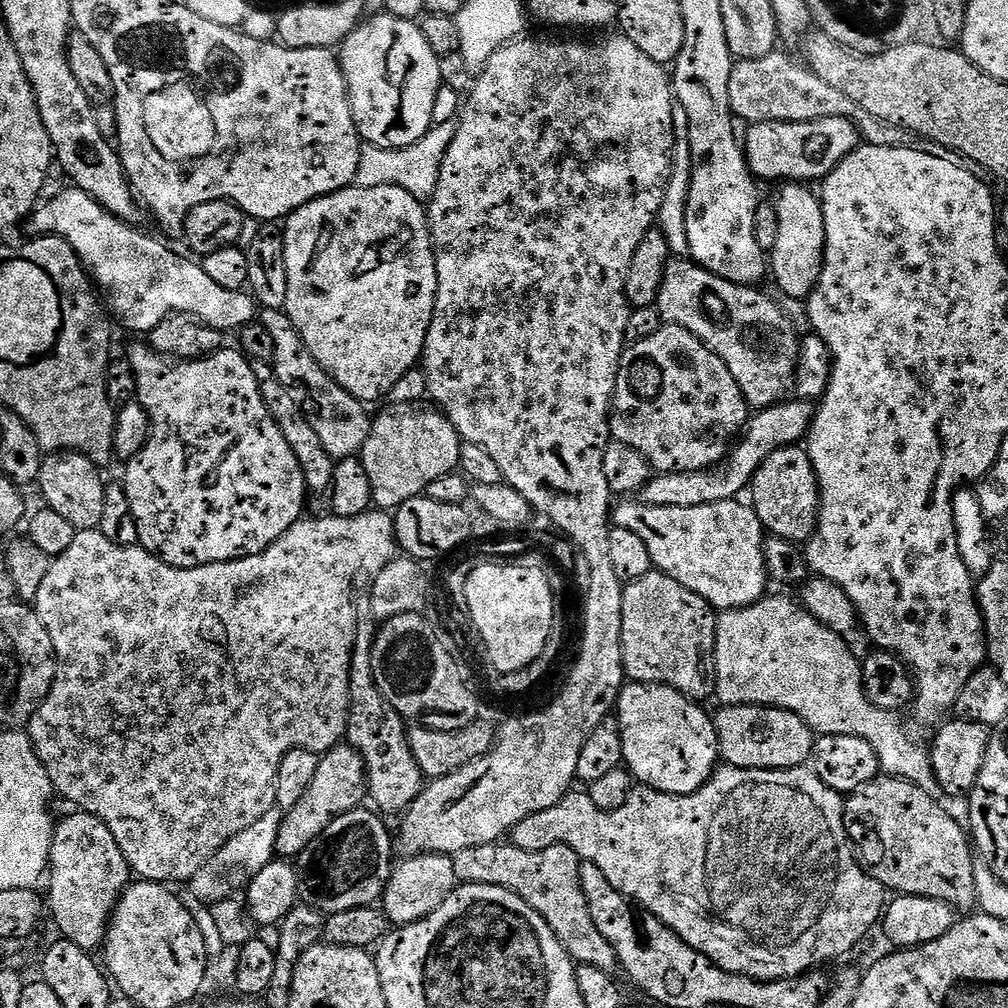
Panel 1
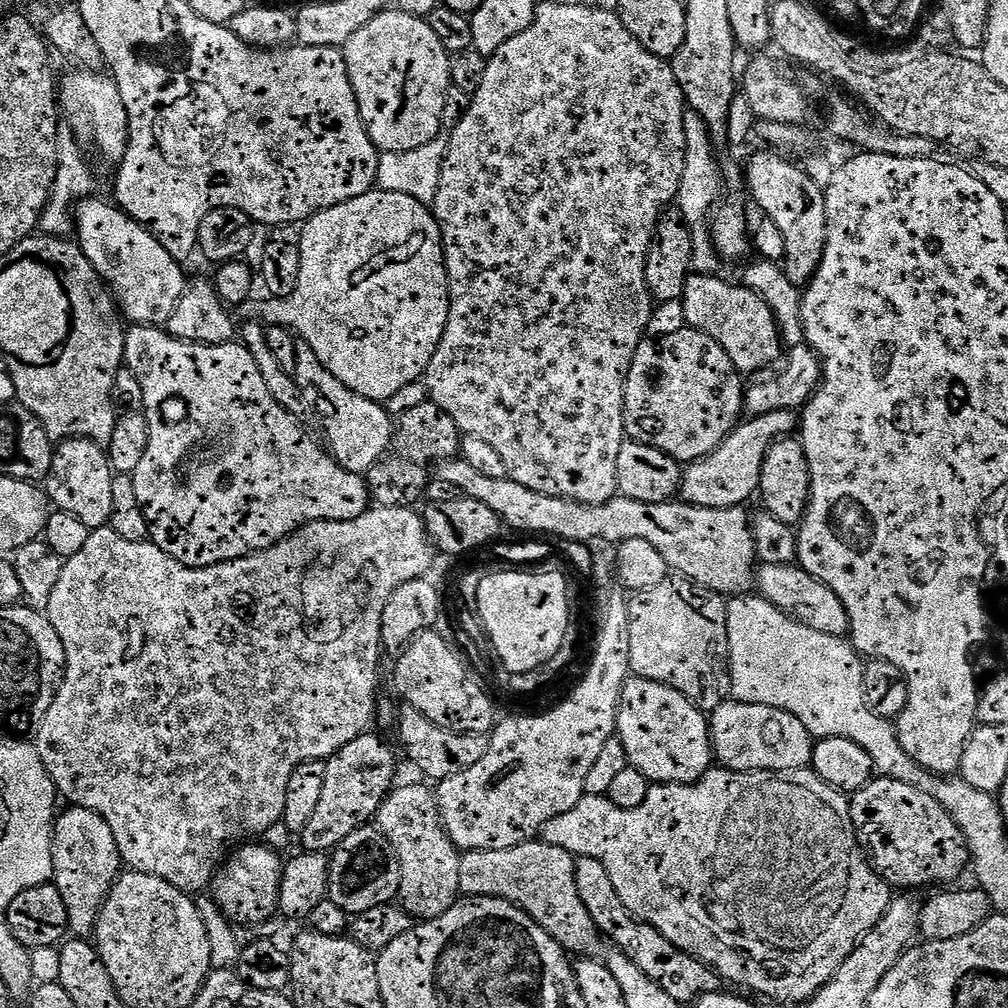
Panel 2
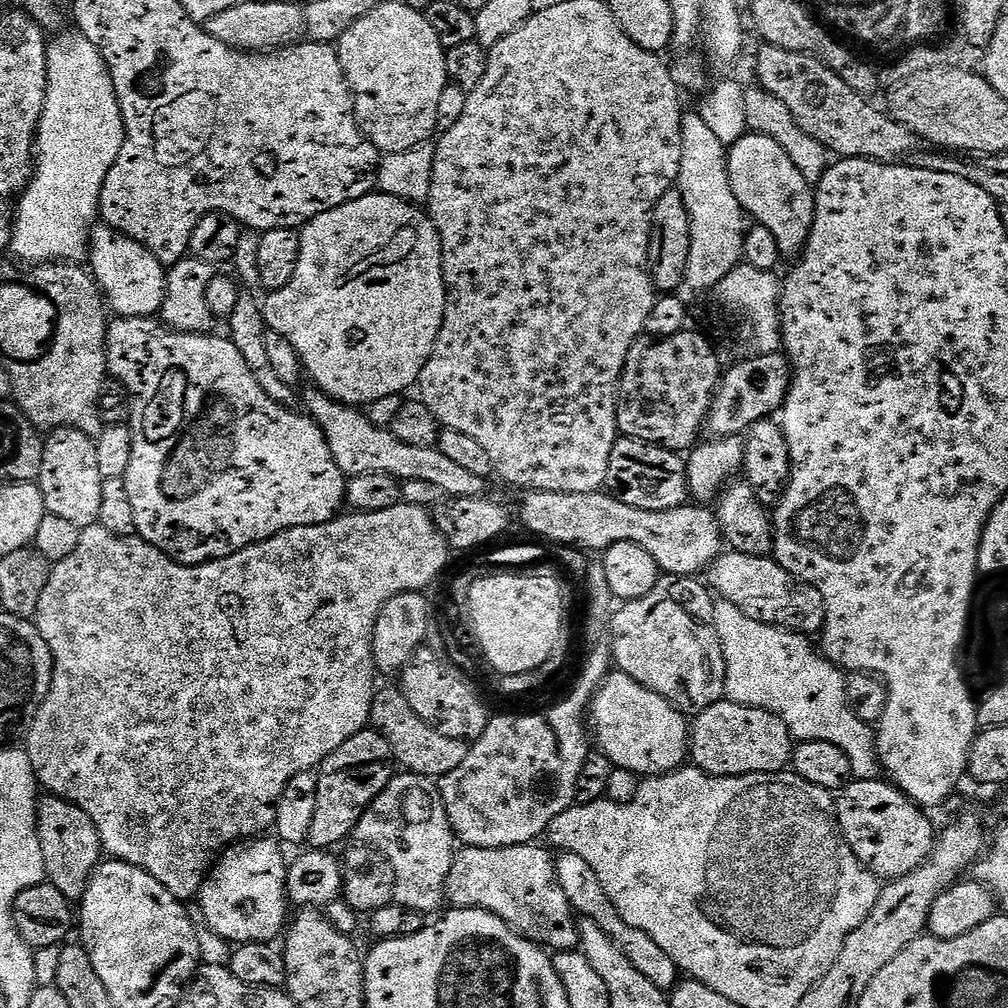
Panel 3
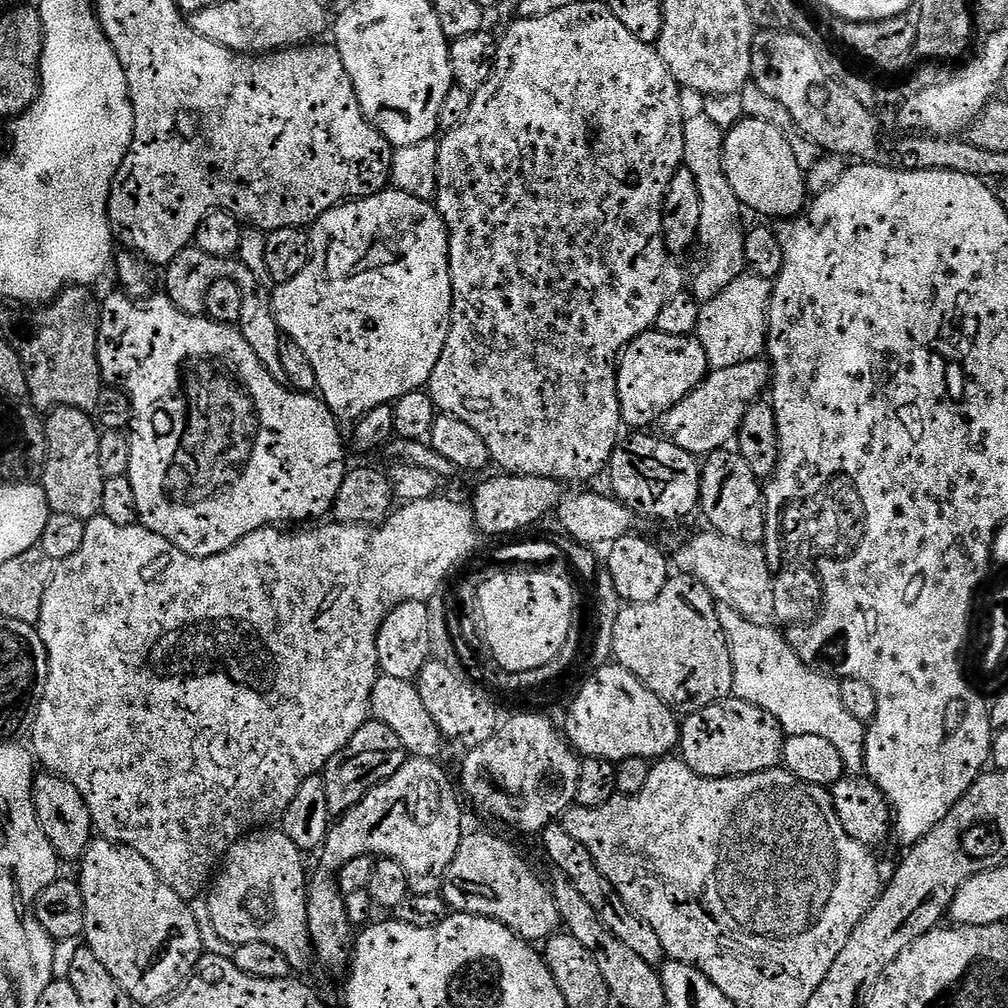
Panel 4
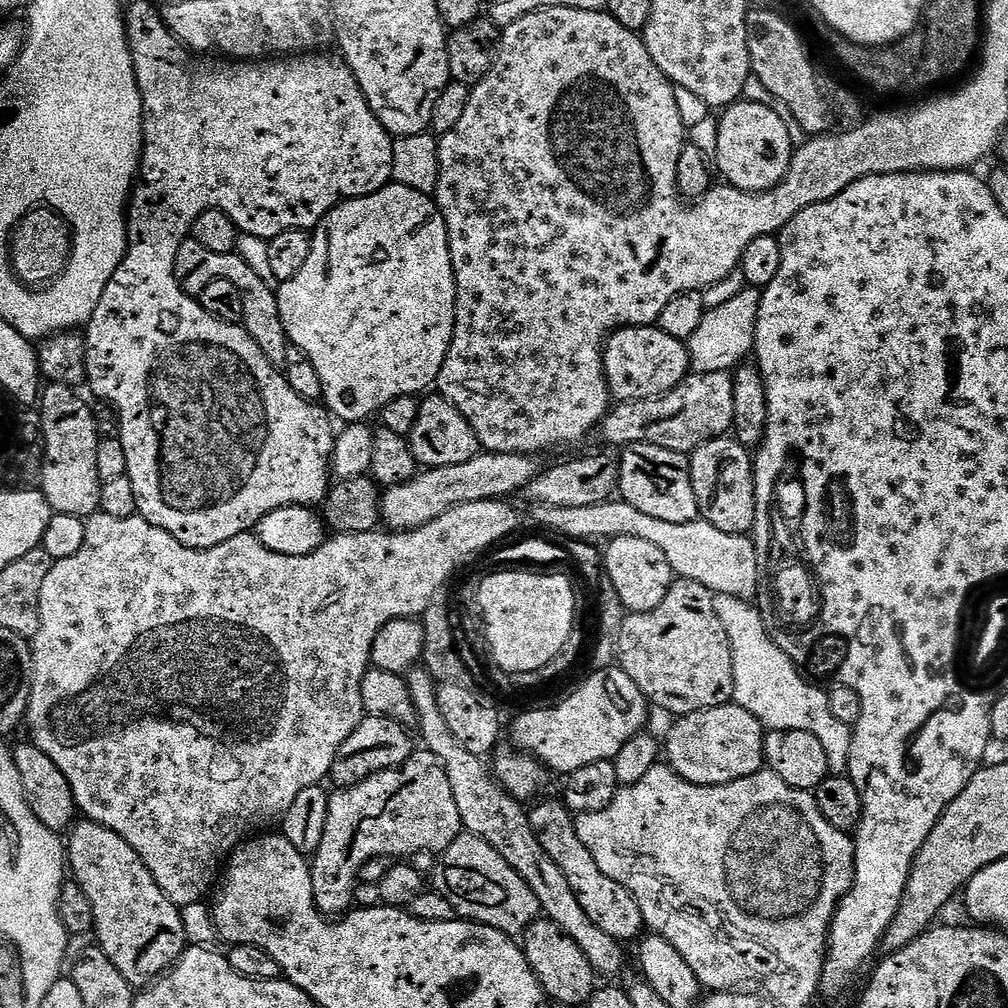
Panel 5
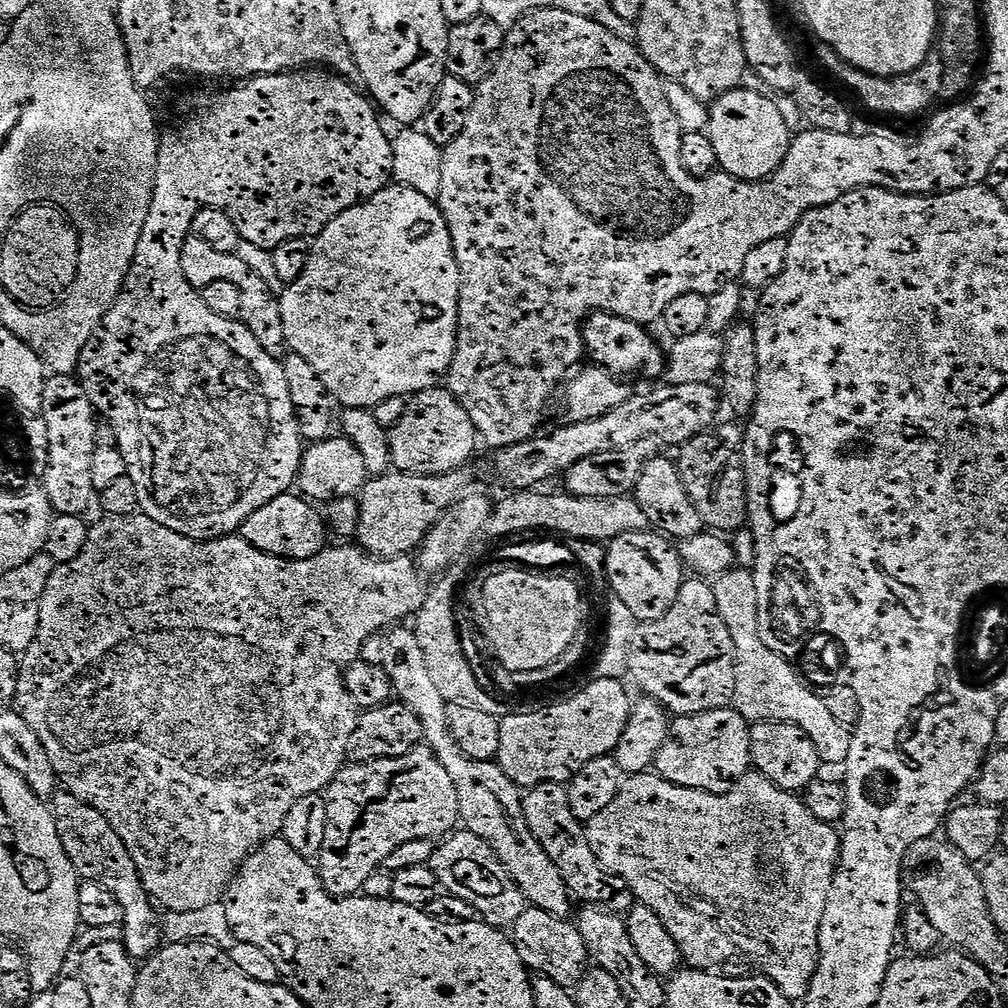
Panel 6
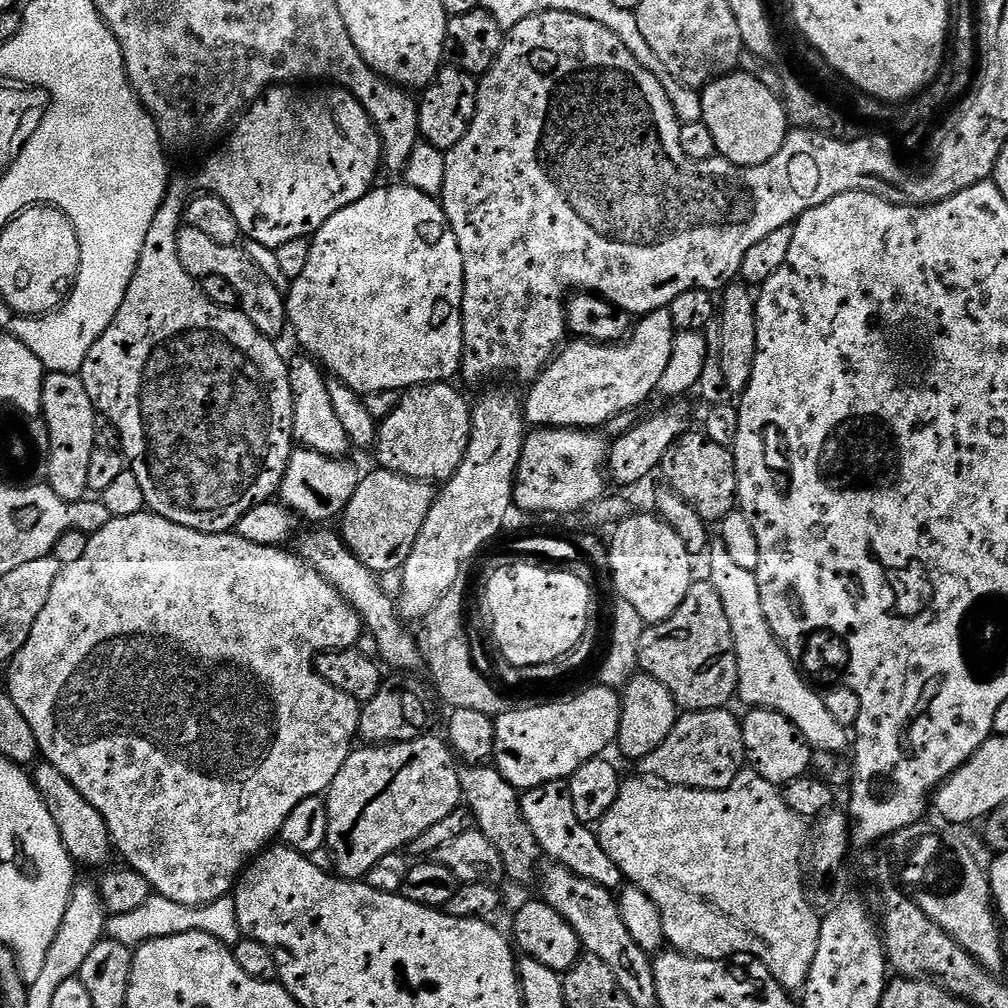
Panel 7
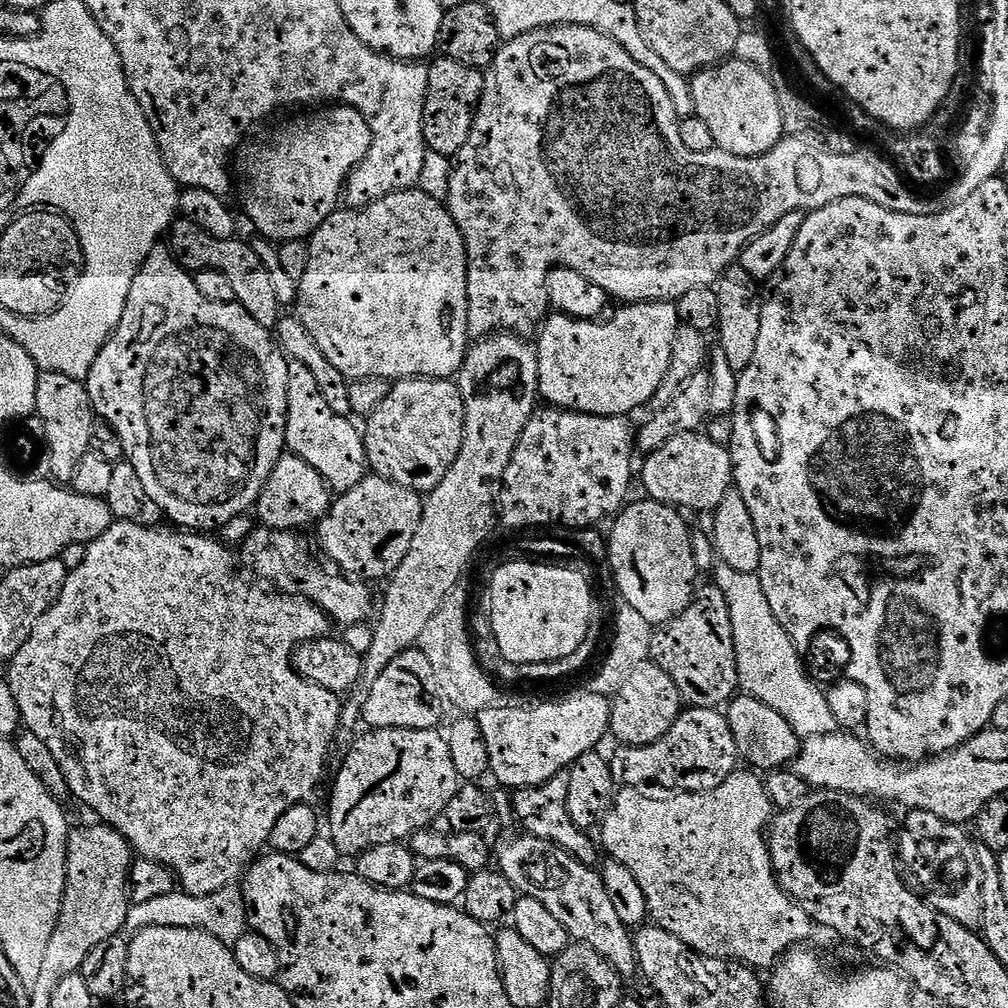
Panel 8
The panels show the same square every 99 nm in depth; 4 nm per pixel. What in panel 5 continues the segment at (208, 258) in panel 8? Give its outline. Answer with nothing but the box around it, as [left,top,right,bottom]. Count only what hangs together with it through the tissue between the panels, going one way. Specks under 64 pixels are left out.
[174,238,290,370]

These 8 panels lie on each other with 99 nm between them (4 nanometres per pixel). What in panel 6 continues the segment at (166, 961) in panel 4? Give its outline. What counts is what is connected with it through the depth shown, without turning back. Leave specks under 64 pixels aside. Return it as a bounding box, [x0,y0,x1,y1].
[50,790,162,962]

